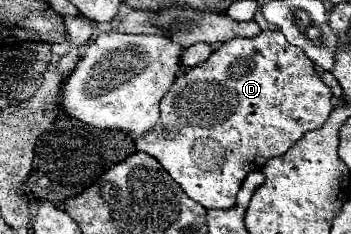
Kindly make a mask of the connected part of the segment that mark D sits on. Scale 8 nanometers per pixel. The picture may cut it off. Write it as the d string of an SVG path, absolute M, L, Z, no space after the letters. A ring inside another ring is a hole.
M262 31L250 39L230 39L202 65L186 71L160 103L160 121L152 131L136 139L136 149L152 155L182 187L182 191L206 209L230 209L248 173L260 171L268 159L284 155L304 133L320 129L332 111L330 87L316 73L304 51L290 45L280 31Z

